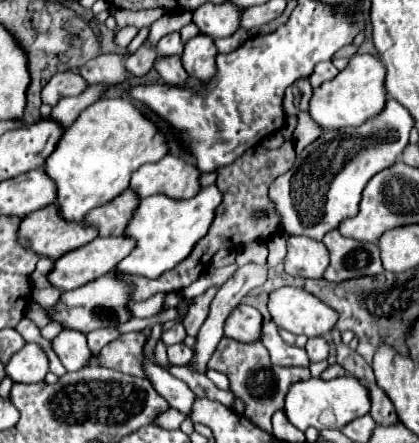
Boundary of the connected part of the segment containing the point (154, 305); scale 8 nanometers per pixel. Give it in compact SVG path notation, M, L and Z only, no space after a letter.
M159 294L157 298L149 298L149 302L127 302L127 310L131 316L155 316L163 306L165 294Z

